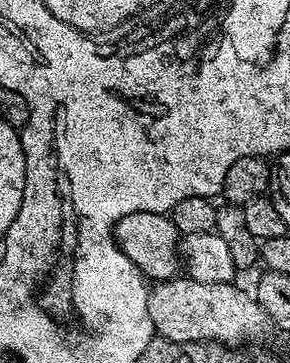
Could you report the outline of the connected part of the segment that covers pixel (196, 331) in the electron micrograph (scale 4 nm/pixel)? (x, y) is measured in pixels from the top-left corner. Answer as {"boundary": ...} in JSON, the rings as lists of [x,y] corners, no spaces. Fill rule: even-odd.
{"boundary":[[[178,275],[169,281],[158,281],[150,288],[147,299],[147,311],[151,315],[151,323],[156,336],[166,337],[169,341],[191,343],[192,341],[208,341],[226,347],[241,347],[244,341],[257,341],[267,330],[267,318],[261,310],[252,292],[244,293],[237,283],[199,283],[188,275]]]}

